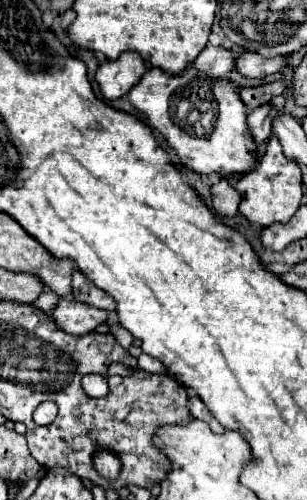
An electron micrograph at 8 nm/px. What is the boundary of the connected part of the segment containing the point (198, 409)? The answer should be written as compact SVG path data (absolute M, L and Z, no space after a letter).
M192 395L192 397L188 399L188 409L190 409L190 413L192 413L196 419L206 421L214 433L224 433L224 431L226 431L226 429L216 421L216 417L212 417L210 409L200 401L198 395Z

